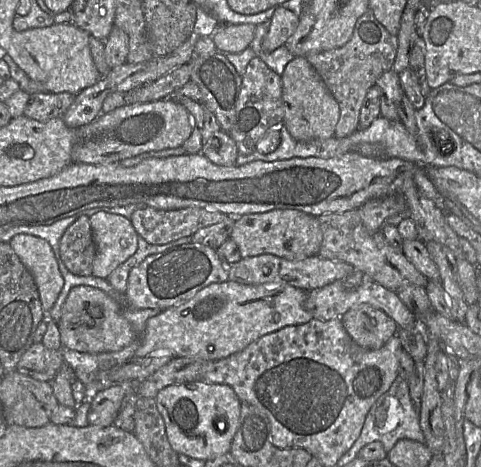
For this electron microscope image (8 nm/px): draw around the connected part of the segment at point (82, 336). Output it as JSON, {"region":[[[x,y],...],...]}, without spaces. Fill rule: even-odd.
{"region":[[[85,285],[73,287],[57,322],[62,347],[90,354],[122,350],[138,337],[122,311],[123,308],[115,299],[98,288]]]}

